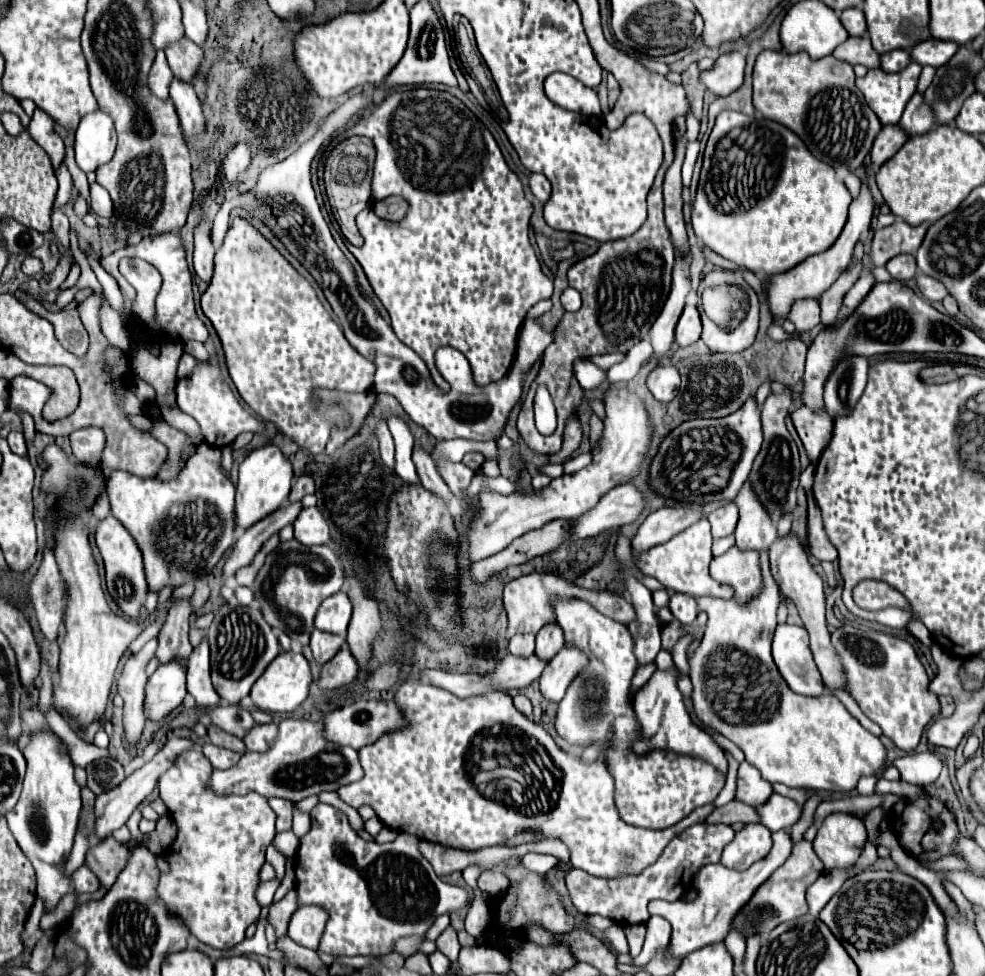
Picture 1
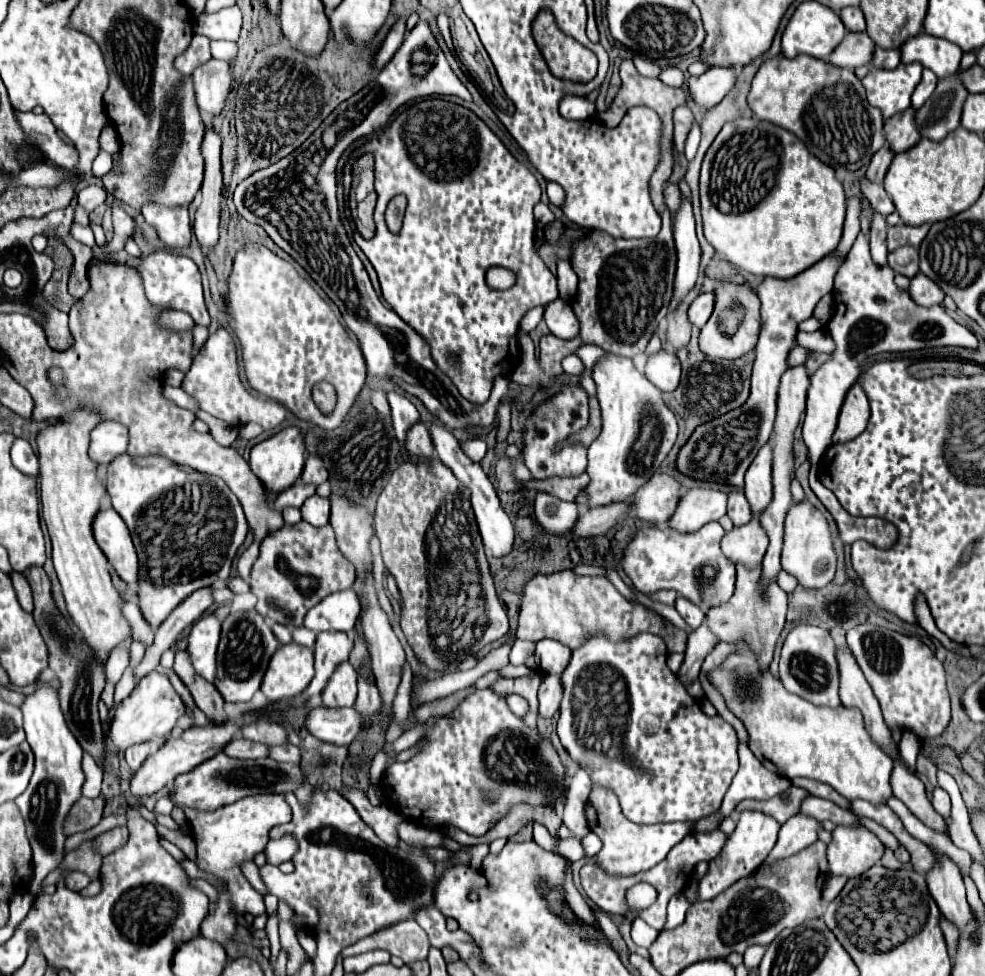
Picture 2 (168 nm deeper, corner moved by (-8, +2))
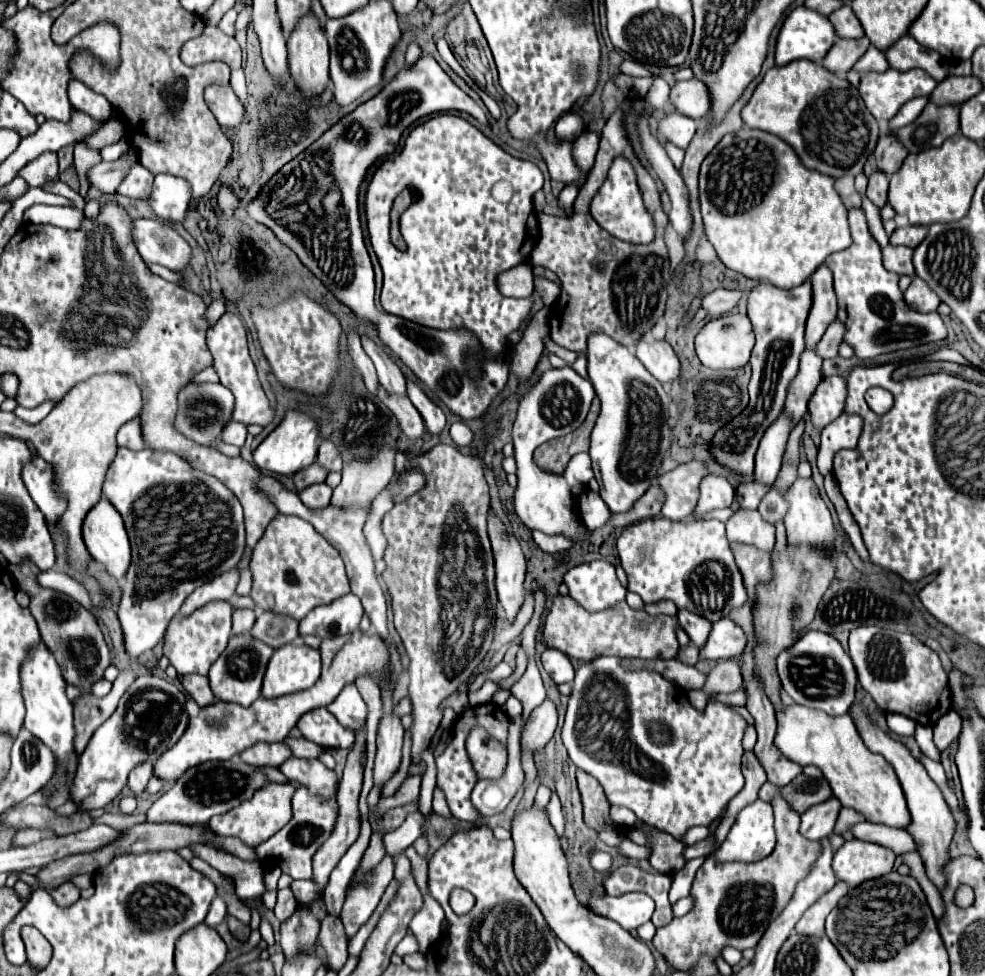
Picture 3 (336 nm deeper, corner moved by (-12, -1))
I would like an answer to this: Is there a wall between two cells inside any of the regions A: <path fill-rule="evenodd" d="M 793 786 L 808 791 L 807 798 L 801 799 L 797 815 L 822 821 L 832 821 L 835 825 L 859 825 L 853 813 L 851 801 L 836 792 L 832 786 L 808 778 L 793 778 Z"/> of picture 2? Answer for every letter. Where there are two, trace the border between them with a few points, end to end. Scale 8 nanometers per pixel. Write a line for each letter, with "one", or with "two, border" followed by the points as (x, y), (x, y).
A: two, border (809, 795), (813, 794), (829, 799), (839, 807), (848, 809), (852, 813)

